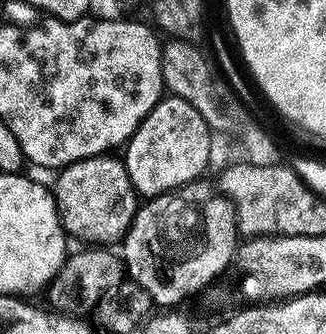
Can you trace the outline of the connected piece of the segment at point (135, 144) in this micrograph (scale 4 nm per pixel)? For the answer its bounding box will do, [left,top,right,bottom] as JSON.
[125,94,212,197]

